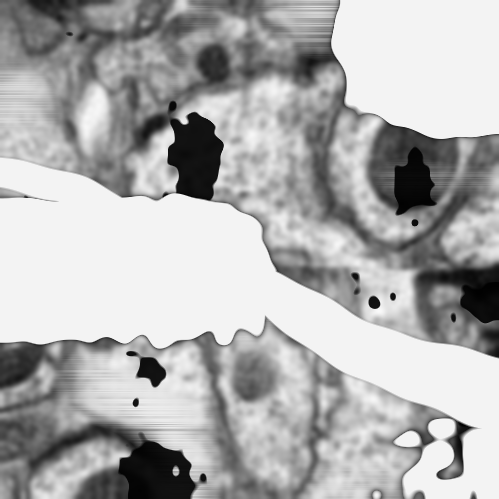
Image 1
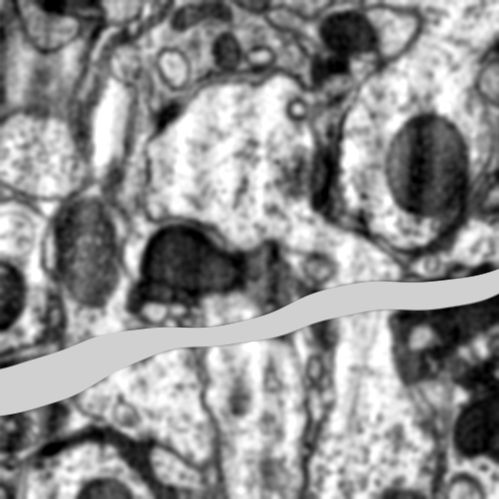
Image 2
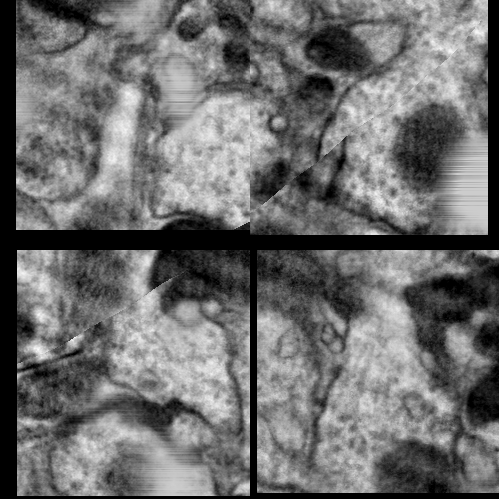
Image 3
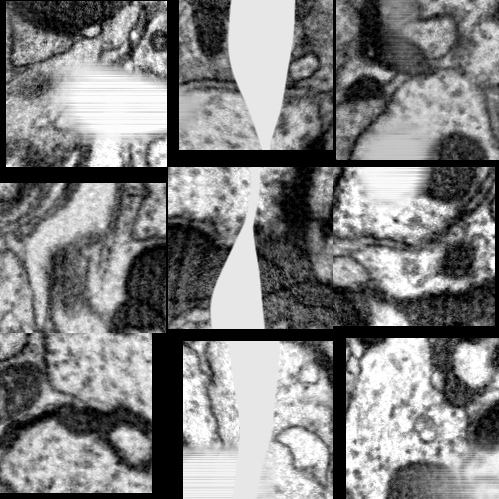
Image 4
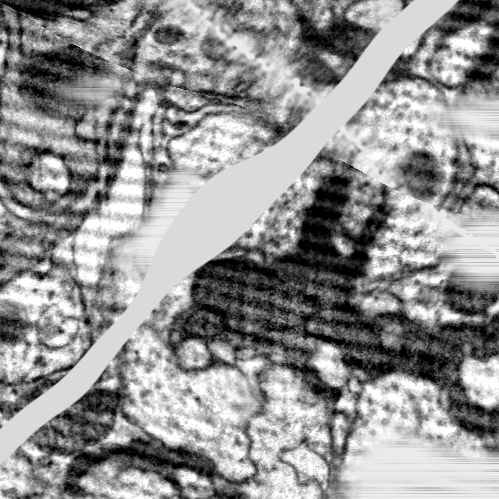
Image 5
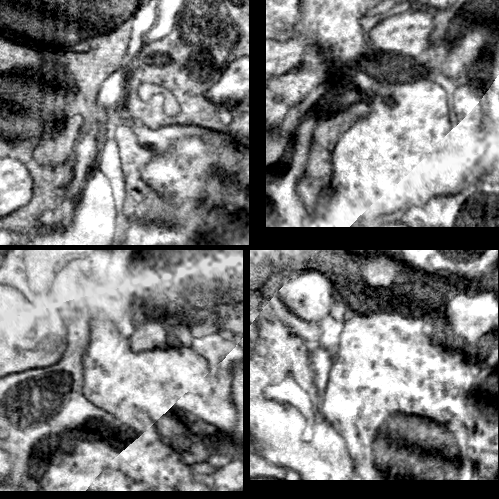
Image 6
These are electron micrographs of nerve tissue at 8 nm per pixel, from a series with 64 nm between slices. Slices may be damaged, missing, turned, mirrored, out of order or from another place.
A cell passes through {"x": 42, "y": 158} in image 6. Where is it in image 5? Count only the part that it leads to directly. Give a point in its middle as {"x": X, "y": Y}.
{"x": 96, "y": 123}

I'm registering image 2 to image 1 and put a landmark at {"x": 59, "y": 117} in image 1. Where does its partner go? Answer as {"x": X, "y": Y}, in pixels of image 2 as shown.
{"x": 71, "y": 113}

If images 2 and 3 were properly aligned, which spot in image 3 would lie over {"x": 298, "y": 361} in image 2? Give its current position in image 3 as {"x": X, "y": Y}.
{"x": 313, "y": 328}

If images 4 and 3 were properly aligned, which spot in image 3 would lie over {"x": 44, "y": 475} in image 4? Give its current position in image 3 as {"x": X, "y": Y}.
{"x": 103, "y": 469}

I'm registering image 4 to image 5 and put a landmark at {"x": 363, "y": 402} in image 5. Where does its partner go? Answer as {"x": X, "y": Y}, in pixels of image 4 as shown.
{"x": 360, "y": 379}

